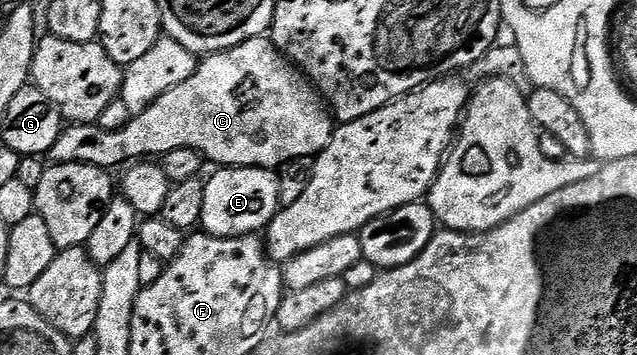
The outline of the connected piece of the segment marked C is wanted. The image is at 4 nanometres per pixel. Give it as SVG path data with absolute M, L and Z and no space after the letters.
M263 35L258 38L250 38L233 48L227 48L224 52L214 52L210 56L203 57L197 63L194 74L190 74L190 78L186 78L186 82L178 82L178 86L174 86L174 90L166 90L166 94L162 94L162 98L158 98L153 104L146 106L146 110L142 110L142 114L133 116L130 122L126 122L126 126L122 126L118 130L106 130L101 128L99 123L68 124L61 131L58 142L54 142L54 146L47 152L46 156L52 164L89 164L90 166L98 166L105 170L113 170L112 168L118 167L119 164L128 166L133 162L143 161L145 158L162 158L170 150L189 148L200 153L205 161L213 160L213 165L216 166L223 166L225 168L271 168L276 170L279 169L280 165L291 160L297 160L303 156L313 158L319 156L323 148L330 142L333 131L333 117L330 115L321 93L314 87L311 79L305 76L283 52L278 51L267 35Z

